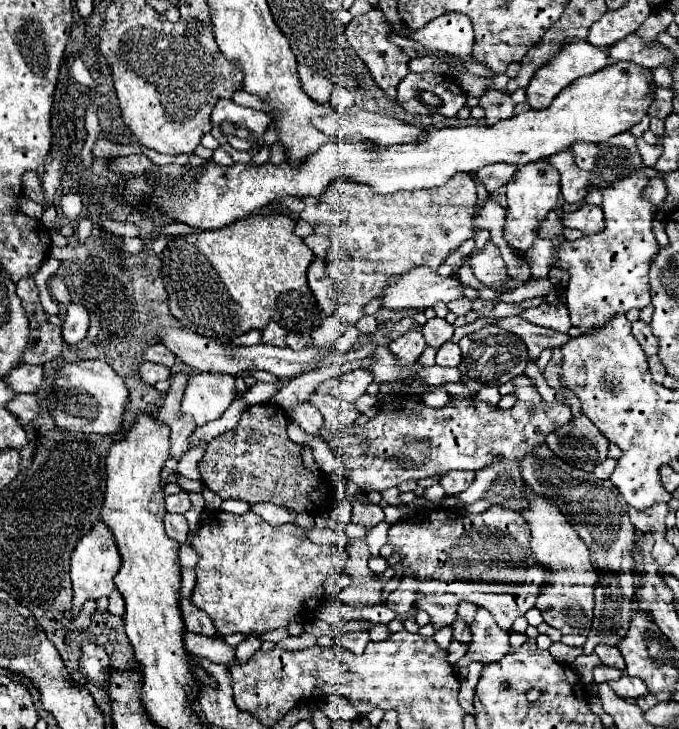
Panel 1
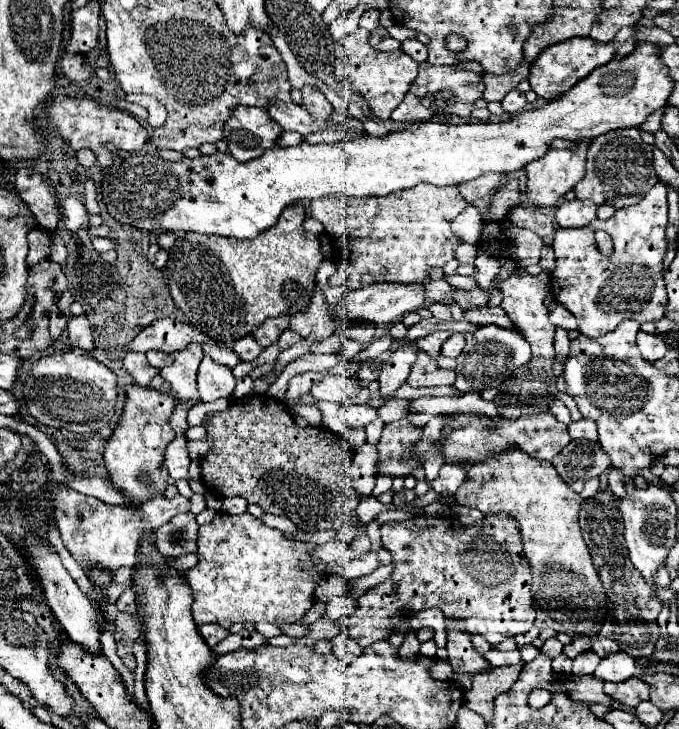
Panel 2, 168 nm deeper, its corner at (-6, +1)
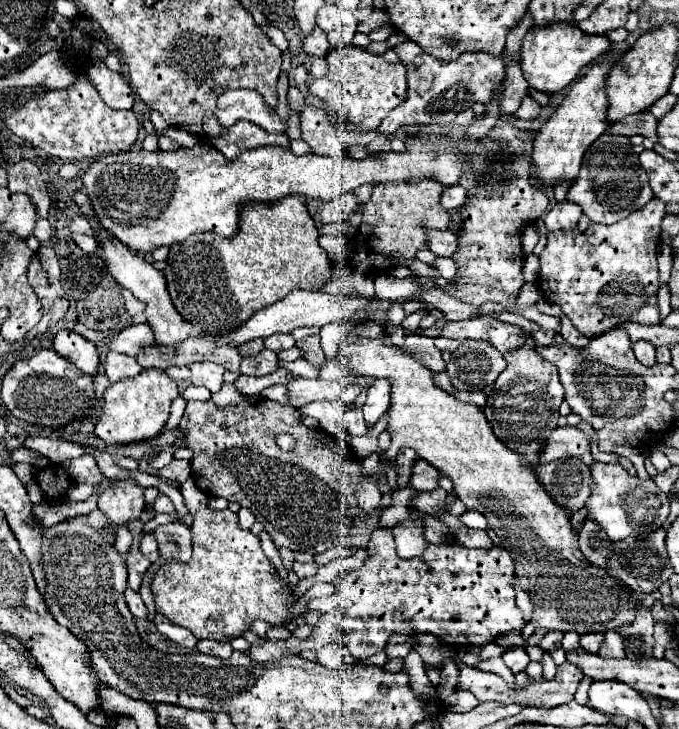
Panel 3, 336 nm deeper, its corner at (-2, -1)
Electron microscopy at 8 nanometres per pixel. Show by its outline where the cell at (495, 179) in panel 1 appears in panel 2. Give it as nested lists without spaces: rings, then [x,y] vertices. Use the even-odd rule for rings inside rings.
[[[486,173],[486,175],[478,177],[478,179],[472,179],[472,181],[466,181],[466,183],[458,185],[458,189],[460,189],[460,195],[466,201],[474,203],[476,199],[480,199],[480,197],[488,195],[490,191],[494,191],[500,185],[500,181],[502,181],[500,173]]]

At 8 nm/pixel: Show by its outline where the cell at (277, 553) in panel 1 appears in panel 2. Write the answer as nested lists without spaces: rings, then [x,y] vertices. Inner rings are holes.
[[[216,513],[214,519],[212,519],[212,523],[202,525],[200,531],[198,531],[198,563],[196,563],[196,567],[184,571],[184,577],[188,577],[188,581],[190,581],[190,585],[192,585],[192,597],[194,597],[192,617],[194,617],[194,621],[196,621],[196,627],[200,627],[200,625],[204,625],[204,623],[216,623],[216,625],[222,625],[224,629],[230,629],[230,625],[234,625],[234,623],[246,623],[246,621],[250,621],[250,623],[268,621],[268,623],[274,623],[274,625],[278,625],[278,627],[284,625],[284,623],[296,623],[296,621],[312,607],[312,603],[314,603],[314,581],[310,579],[310,573],[314,571],[314,573],[324,575],[324,571],[322,571],[320,567],[314,567],[314,569],[298,569],[298,565],[300,565],[302,561],[316,561],[316,563],[320,563],[316,557],[308,555],[308,551],[310,551],[312,547],[316,547],[316,545],[314,545],[314,543],[298,543],[298,541],[286,539],[286,537],[282,535],[282,531],[262,525],[260,519],[252,517],[250,513],[240,513],[240,515]]]

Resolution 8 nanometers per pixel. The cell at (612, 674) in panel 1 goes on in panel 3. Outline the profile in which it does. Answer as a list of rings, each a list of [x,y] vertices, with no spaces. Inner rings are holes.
[[[606,631],[604,633],[604,643],[600,647],[600,657],[604,659],[624,659],[624,639],[618,631]]]

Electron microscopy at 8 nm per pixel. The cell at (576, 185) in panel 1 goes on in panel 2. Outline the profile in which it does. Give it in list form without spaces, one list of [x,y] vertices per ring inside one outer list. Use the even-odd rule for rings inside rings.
[[[626,127],[596,137],[590,143],[586,159],[586,177],[574,187],[576,199],[590,199],[596,205],[612,205],[614,209],[624,209],[636,205],[648,189],[656,185],[658,177],[652,169],[652,147],[640,139],[640,131]]]

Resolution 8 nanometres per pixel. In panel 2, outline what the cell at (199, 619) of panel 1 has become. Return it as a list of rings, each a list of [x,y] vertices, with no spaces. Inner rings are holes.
[[[206,623],[206,625],[200,625],[200,635],[202,639],[208,643],[208,647],[214,647],[216,643],[220,643],[224,637],[230,635],[230,631],[222,629],[220,625],[214,625],[214,623]]]

